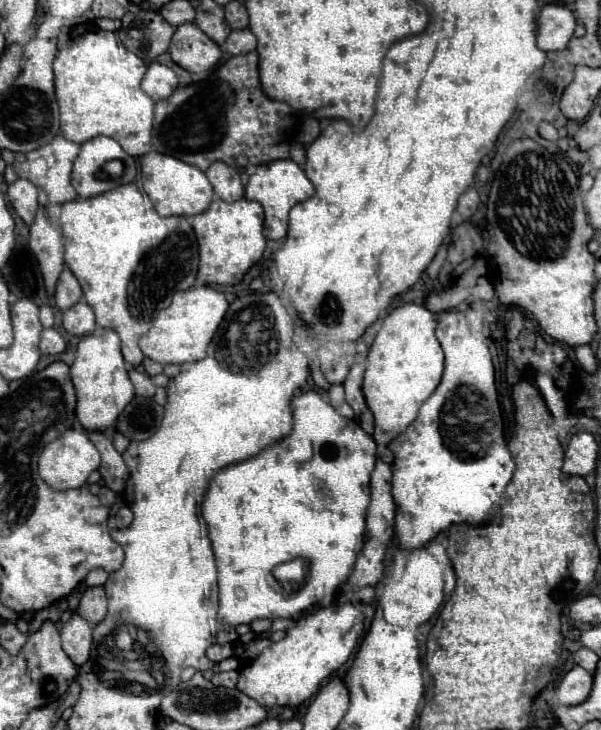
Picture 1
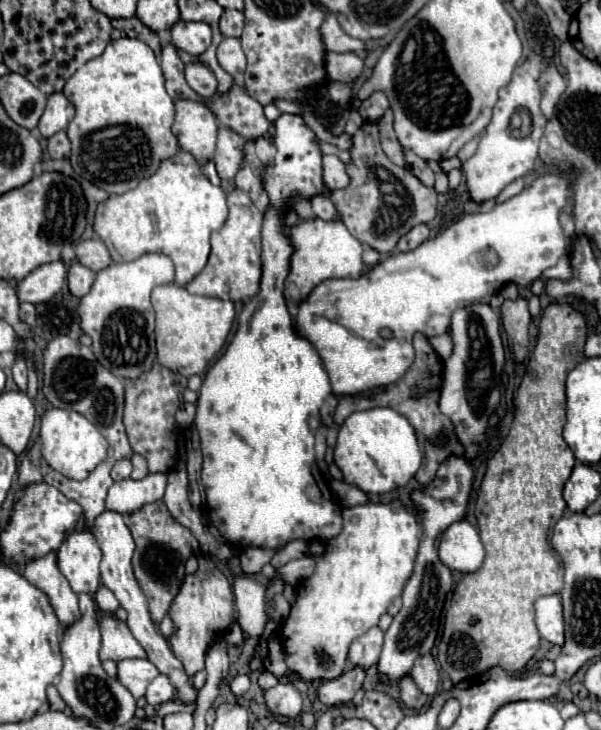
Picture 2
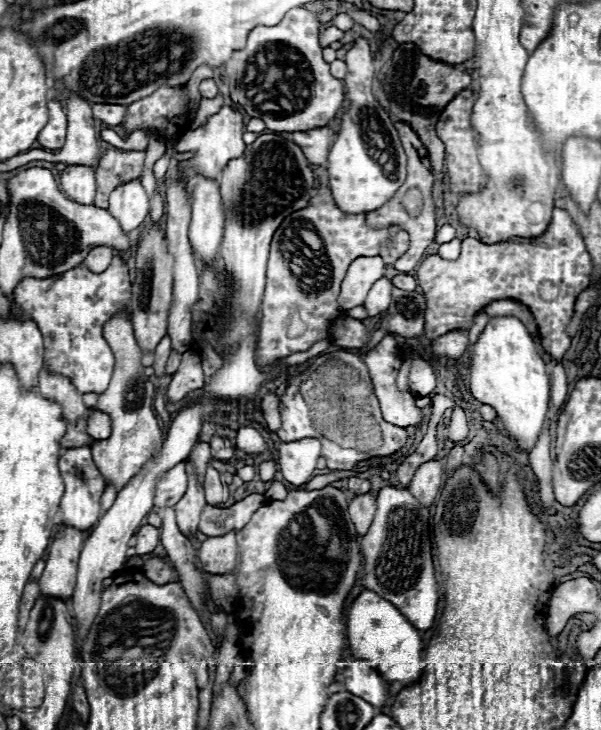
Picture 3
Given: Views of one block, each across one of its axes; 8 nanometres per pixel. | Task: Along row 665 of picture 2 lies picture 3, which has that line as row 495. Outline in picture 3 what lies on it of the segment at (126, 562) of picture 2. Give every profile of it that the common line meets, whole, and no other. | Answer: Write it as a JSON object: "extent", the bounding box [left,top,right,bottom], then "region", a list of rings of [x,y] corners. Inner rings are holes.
{"extent":[154,464,188,508],"region":[[[176,464],[172,466],[156,484],[154,490],[154,506],[158,508],[170,508],[176,504],[176,500],[180,500],[180,496],[186,492],[188,486],[188,476],[184,470],[184,464]]]}

